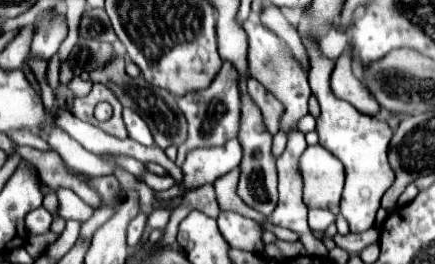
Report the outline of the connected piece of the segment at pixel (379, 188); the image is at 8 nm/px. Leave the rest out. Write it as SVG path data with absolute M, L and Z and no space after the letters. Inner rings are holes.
M303 39L307 51L309 51L309 61L311 61L311 71L309 71L309 85L313 93L319 99L321 115L317 117L317 135L319 135L319 145L331 151L345 167L345 187L341 195L341 215L347 219L351 233L363 233L373 227L375 223L375 213L379 209L379 201L383 193L391 187L395 173L387 161L387 149L389 141L393 137L393 129L389 123L377 115L365 115L357 111L351 103L337 99L331 89L329 89L329 77L333 71L333 61L327 59L321 51L321 47L309 39Z

